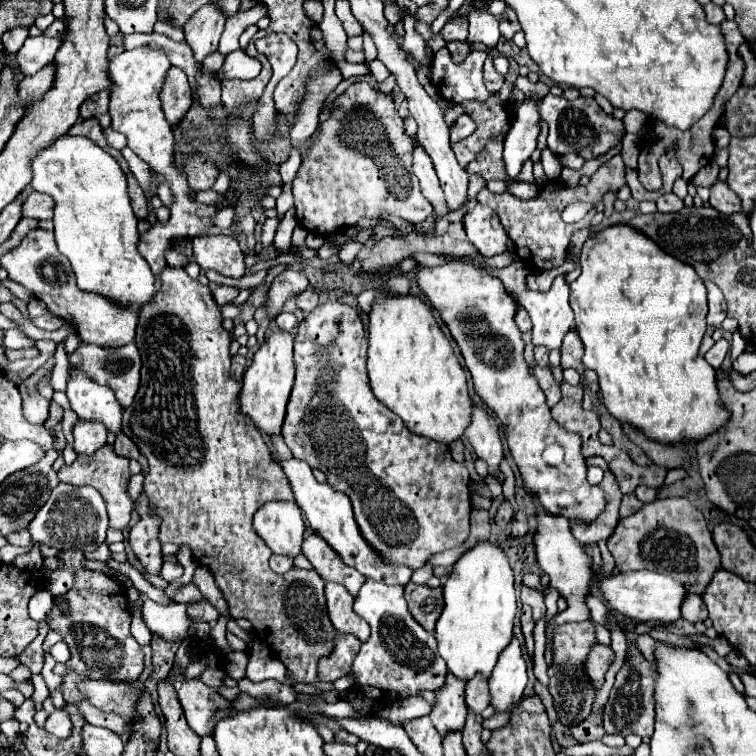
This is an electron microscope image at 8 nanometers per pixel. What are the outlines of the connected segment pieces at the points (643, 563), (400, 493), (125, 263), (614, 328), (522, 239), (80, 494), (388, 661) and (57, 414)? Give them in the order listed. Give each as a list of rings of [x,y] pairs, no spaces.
[[[658,498],[644,504],[632,516],[620,518],[614,534],[608,538],[608,550],[616,560],[616,572],[662,572],[682,582],[694,594],[702,594],[712,574],[720,568],[720,554],[706,528],[706,520],[686,498]]]
[[[338,300],[314,308],[298,326],[294,338],[296,382],[288,400],[282,436],[294,458],[308,462],[326,474],[328,484],[352,500],[356,522],[366,542],[386,560],[420,568],[436,552],[456,548],[470,536],[470,476],[462,462],[450,456],[448,444],[426,440],[406,428],[400,416],[394,416],[372,394],[366,372],[368,340],[358,310]]]
[[[60,136],[42,148],[30,164],[30,186],[54,198],[54,234],[58,250],[70,260],[78,286],[120,304],[142,306],[154,296],[154,276],[138,254],[138,218],[132,212],[128,182],[116,160],[88,138]]]
[[[614,224],[590,236],[580,252],[582,274],[570,284],[570,308],[576,316],[578,336],[584,344],[584,364],[600,378],[608,412],[620,422],[640,428],[662,444],[702,440],[728,420],[716,390],[714,368],[698,355],[706,332],[706,286],[690,264],[674,260],[658,244],[634,232],[628,224]]]
[[[618,154],[618,156],[614,156],[612,160],[604,162],[604,164],[596,170],[596,174],[594,174],[594,176],[590,178],[590,182],[588,182],[588,188],[586,188],[586,186],[570,188],[570,186],[566,186],[566,184],[552,182],[552,184],[544,186],[536,198],[530,198],[530,200],[526,200],[526,202],[522,202],[522,200],[510,196],[508,192],[492,194],[488,188],[484,188],[484,190],[478,192],[476,200],[482,202],[482,204],[486,204],[486,206],[490,206],[490,208],[498,214],[498,218],[500,218],[500,222],[502,222],[506,234],[510,236],[510,240],[512,240],[514,246],[516,246],[516,254],[520,256],[520,260],[522,260],[530,270],[534,270],[534,272],[538,272],[538,270],[550,270],[550,268],[556,268],[556,266],[560,266],[560,264],[564,262],[564,258],[566,258],[566,254],[568,254],[568,244],[570,244],[572,232],[574,232],[574,230],[580,230],[580,228],[590,228],[590,220],[592,220],[592,216],[596,214],[596,210],[590,210],[580,222],[576,222],[576,224],[566,224],[566,222],[562,220],[562,210],[564,210],[568,204],[572,204],[572,202],[600,202],[600,200],[602,200],[602,194],[608,192],[608,190],[616,190],[616,192],[618,192],[618,190],[624,186],[624,172],[626,172],[624,160],[622,160],[622,156]]]
[[[58,484],[50,494],[50,500],[38,510],[34,520],[28,524],[28,532],[34,542],[52,546],[60,552],[64,550],[80,550],[84,554],[92,554],[104,540],[108,530],[108,516],[102,496],[92,486],[72,486]]]
[[[366,578],[358,596],[354,598],[356,614],[362,616],[372,628],[368,642],[362,644],[352,664],[352,674],[358,684],[354,686],[354,690],[376,702],[402,700],[418,696],[420,690],[436,690],[444,684],[444,676],[448,670],[446,662],[436,650],[434,634],[426,632],[412,618],[402,590],[402,586],[388,586]]]
[[[50,402],[50,418],[46,420],[46,428],[50,434],[52,434],[52,428],[60,422],[60,418],[62,418],[62,408],[56,402]]]

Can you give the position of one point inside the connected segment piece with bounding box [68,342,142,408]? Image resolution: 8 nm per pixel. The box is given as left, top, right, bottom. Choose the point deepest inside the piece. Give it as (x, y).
(119, 368)

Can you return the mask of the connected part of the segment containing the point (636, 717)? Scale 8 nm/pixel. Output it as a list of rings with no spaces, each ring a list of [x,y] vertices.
[[[630,650],[626,664],[616,674],[616,682],[610,690],[610,698],[604,710],[604,730],[606,734],[638,734],[638,736],[652,736],[654,732],[654,716],[656,716],[656,702],[654,702],[654,678],[656,668],[638,652]]]

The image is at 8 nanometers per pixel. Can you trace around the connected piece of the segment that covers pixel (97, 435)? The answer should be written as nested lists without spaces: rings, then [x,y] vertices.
[[[78,420],[74,426],[74,450],[78,454],[94,454],[106,444],[106,430],[98,420]]]

